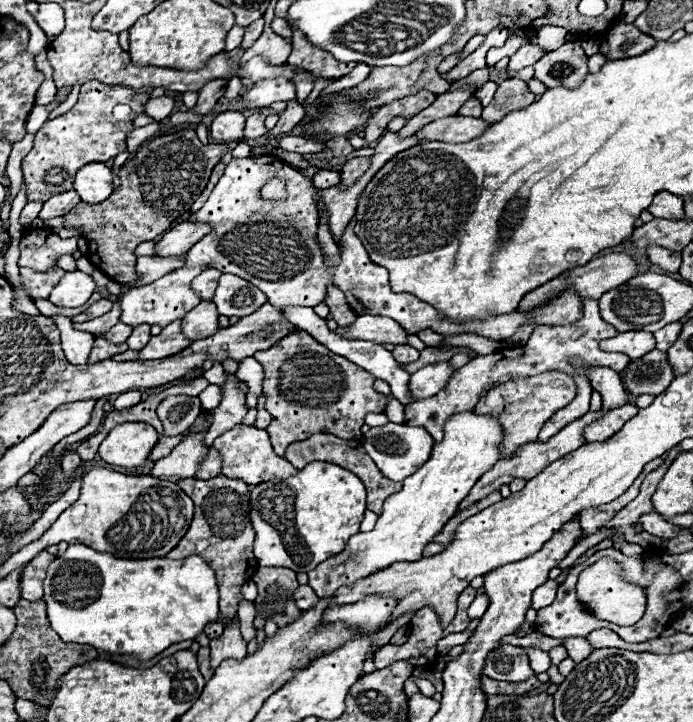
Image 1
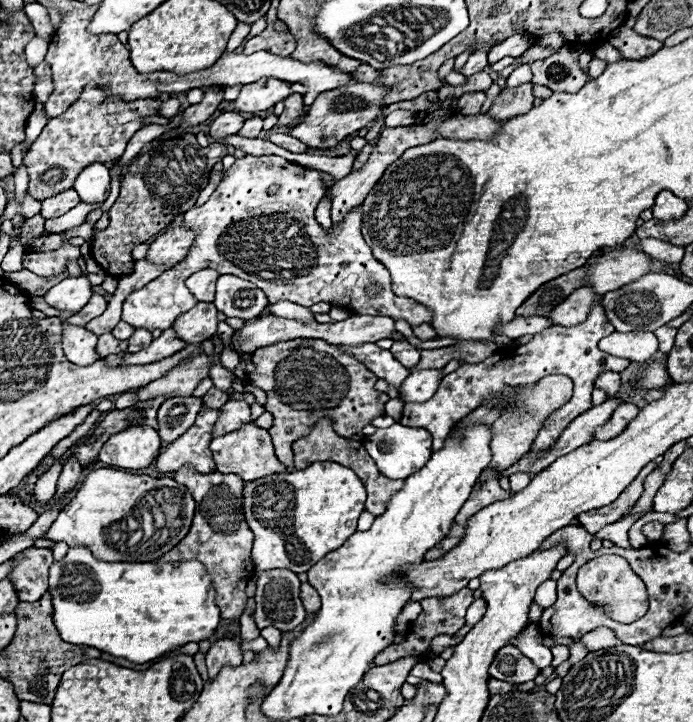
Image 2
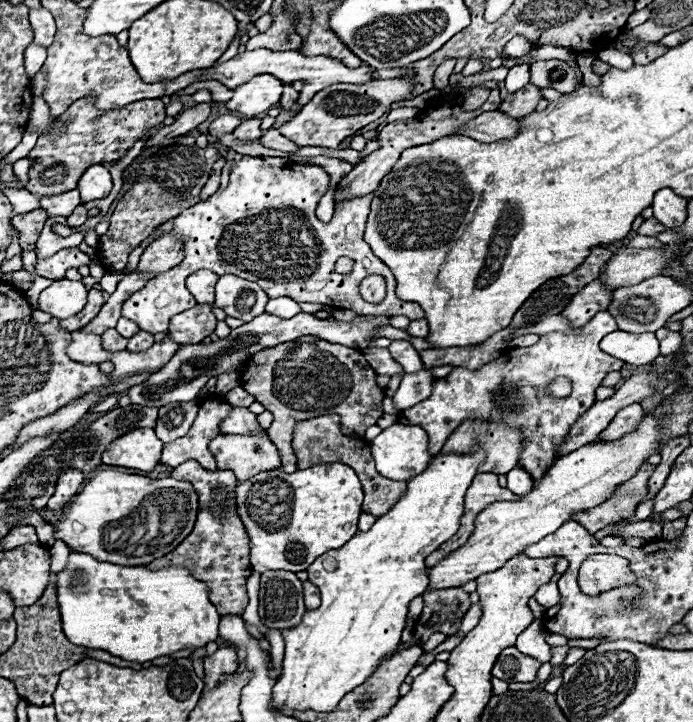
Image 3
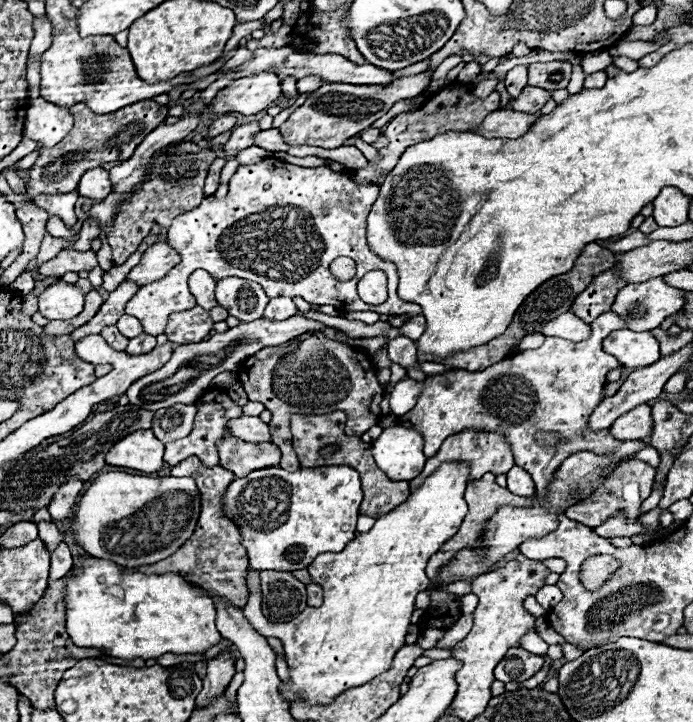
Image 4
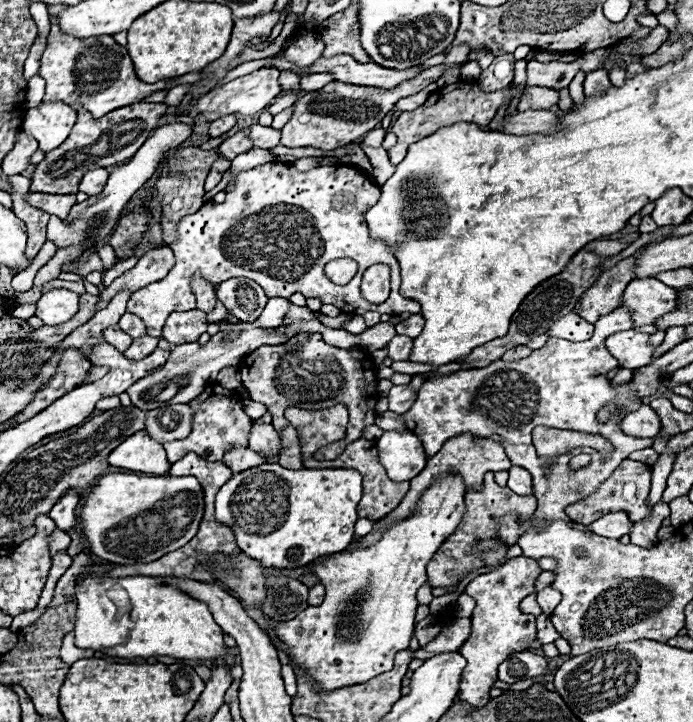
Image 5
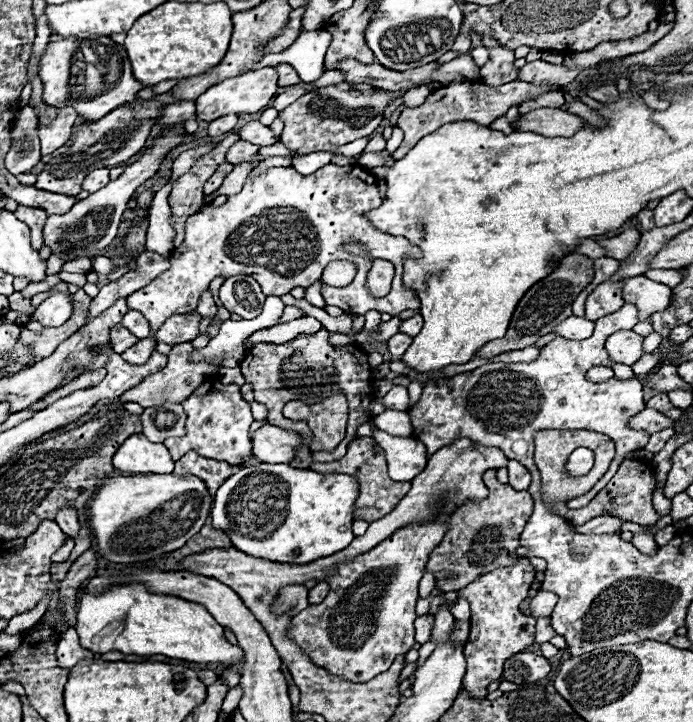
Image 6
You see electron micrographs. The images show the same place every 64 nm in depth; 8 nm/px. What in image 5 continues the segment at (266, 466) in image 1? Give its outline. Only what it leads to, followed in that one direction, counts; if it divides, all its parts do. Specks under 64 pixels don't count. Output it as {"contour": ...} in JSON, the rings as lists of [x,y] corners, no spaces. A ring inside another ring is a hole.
{"contour":[[[230,448],[224,458],[224,464],[228,464],[228,468],[232,468],[232,472],[244,472],[248,468],[256,468],[260,464],[266,464],[268,458],[262,456],[260,452],[254,452],[250,448]]]}

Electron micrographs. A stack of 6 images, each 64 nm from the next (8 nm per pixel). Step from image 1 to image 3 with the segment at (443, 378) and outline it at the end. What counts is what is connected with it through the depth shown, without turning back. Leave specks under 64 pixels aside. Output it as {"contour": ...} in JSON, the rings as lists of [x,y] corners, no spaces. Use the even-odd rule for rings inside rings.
{"contour":[[[420,370],[414,374],[406,374],[394,394],[394,404],[398,408],[398,412],[426,400],[432,394],[432,386],[434,386],[436,376],[428,370]]]}

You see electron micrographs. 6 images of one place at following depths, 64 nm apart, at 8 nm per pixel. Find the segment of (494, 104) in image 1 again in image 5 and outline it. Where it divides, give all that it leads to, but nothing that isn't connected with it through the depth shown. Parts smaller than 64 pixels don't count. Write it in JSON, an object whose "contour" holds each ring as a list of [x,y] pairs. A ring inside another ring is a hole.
{"contour":[[[526,86],[518,110],[528,110],[528,108],[550,108],[552,104],[558,104],[558,92],[550,88],[540,88],[540,86]]]}

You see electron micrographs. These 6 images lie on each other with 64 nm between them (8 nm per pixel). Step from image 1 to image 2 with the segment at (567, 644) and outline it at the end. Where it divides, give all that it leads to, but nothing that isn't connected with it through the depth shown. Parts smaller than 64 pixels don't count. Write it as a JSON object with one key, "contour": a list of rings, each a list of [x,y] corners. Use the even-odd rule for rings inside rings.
{"contour":[[[574,642],[574,644],[570,644],[568,648],[570,648],[570,658],[568,658],[570,664],[576,664],[578,660],[582,660],[582,658],[588,654],[588,650],[584,648],[582,642]]]}

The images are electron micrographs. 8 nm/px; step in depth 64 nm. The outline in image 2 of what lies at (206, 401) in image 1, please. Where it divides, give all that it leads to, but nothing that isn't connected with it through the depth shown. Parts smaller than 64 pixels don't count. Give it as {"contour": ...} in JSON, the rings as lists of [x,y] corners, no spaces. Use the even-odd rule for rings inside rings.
{"contour":[[[214,386],[202,396],[202,402],[204,402],[206,408],[220,408],[220,406],[226,404],[226,400],[228,400],[228,392],[222,392]]]}

